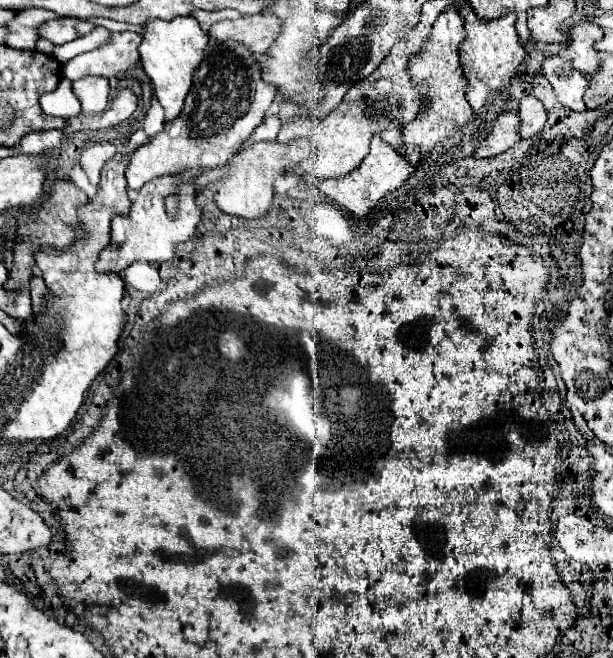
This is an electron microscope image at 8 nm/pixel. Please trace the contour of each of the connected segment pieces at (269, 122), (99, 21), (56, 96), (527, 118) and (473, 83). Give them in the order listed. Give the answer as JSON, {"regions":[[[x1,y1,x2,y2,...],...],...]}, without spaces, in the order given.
{"regions":[[[272,115,272,117,264,119,264,123,258,125,256,131,252,133,252,137,244,143,244,147,248,147,250,143,256,143,256,141,264,141,264,139,276,139,276,135,280,131,280,125,282,125,282,121,280,121,278,115]],[[94,17,94,19,88,19,88,21,92,21,94,25,100,25,100,27,106,27,108,31,130,31,130,25,110,21,110,19,104,19,104,17]],[[64,77,56,90,42,95,39,102,44,113,55,117,70,118,80,113,80,101,72,89,72,81]],[[526,95,520,99,520,107,518,107,518,115,520,115,520,129,518,135,522,139,534,137,546,123,546,111,544,105,538,99,532,99,532,95]],[[462,5,460,13,464,15,464,41,458,45,460,53,460,65,464,71,464,77,468,81,466,85,466,99,472,105,474,113,480,115,480,109,490,99,494,91,498,91,502,85,510,83,510,79,516,75,518,65,524,61,526,51,520,43,520,37,516,33,516,15,506,13,498,19,480,19,472,7]]]}

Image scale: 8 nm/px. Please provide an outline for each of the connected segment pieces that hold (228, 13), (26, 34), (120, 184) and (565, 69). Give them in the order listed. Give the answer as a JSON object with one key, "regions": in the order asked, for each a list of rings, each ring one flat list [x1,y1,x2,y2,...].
{"regions":[[[198,9,198,11,192,11,192,17,200,23,200,27,204,31,208,31,214,23,218,23,222,19,236,19,236,17,240,17,240,13,232,11,232,9,224,9,224,11,202,11,202,9]],[[28,9,28,11,16,13,12,17,12,21,6,25,6,29,8,29,6,45,14,49,34,51,36,49,36,41,38,41,36,27,42,21,56,19,56,17,58,15,48,11,48,9]],[[114,155,108,163,104,163,102,179,98,183,98,197,102,199,104,205,108,205,118,215,126,215,130,207,124,171,126,169,121,168,118,155]],[[546,57,542,61,542,69,540,73,550,81,558,101,570,109,570,111,584,111,584,87,586,83,586,75,580,75,580,71,576,71,574,67,568,67,568,63,564,63,564,59,560,57]]]}

